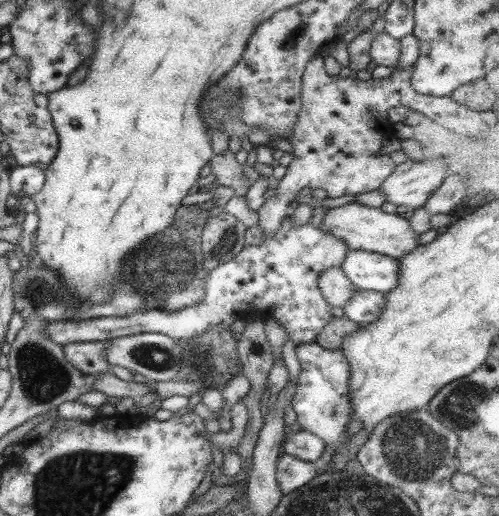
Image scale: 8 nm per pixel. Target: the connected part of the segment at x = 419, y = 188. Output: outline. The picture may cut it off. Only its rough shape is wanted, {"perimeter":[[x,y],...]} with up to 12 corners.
{"perimeter":[[439,156],[396,165],[378,190],[387,203],[422,207],[443,182]]}

